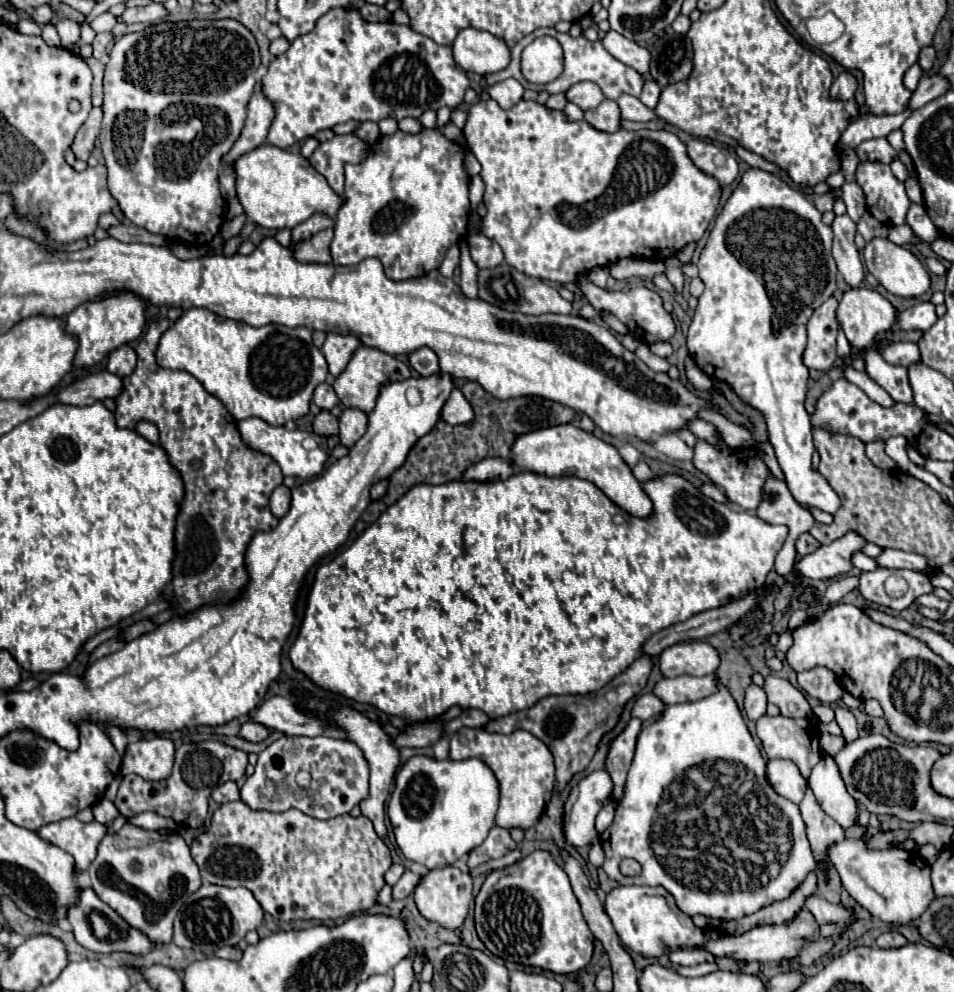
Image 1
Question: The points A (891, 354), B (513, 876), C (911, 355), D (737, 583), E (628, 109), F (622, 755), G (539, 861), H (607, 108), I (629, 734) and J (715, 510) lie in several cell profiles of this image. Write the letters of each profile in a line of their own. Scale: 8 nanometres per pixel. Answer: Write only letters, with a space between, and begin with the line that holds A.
A C
B G
D J
E
F I
H

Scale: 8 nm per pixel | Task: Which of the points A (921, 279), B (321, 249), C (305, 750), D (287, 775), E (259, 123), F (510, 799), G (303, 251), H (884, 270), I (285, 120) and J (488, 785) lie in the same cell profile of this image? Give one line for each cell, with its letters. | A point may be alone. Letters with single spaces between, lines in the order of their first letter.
A H
B G
C D
E
F
I
J

